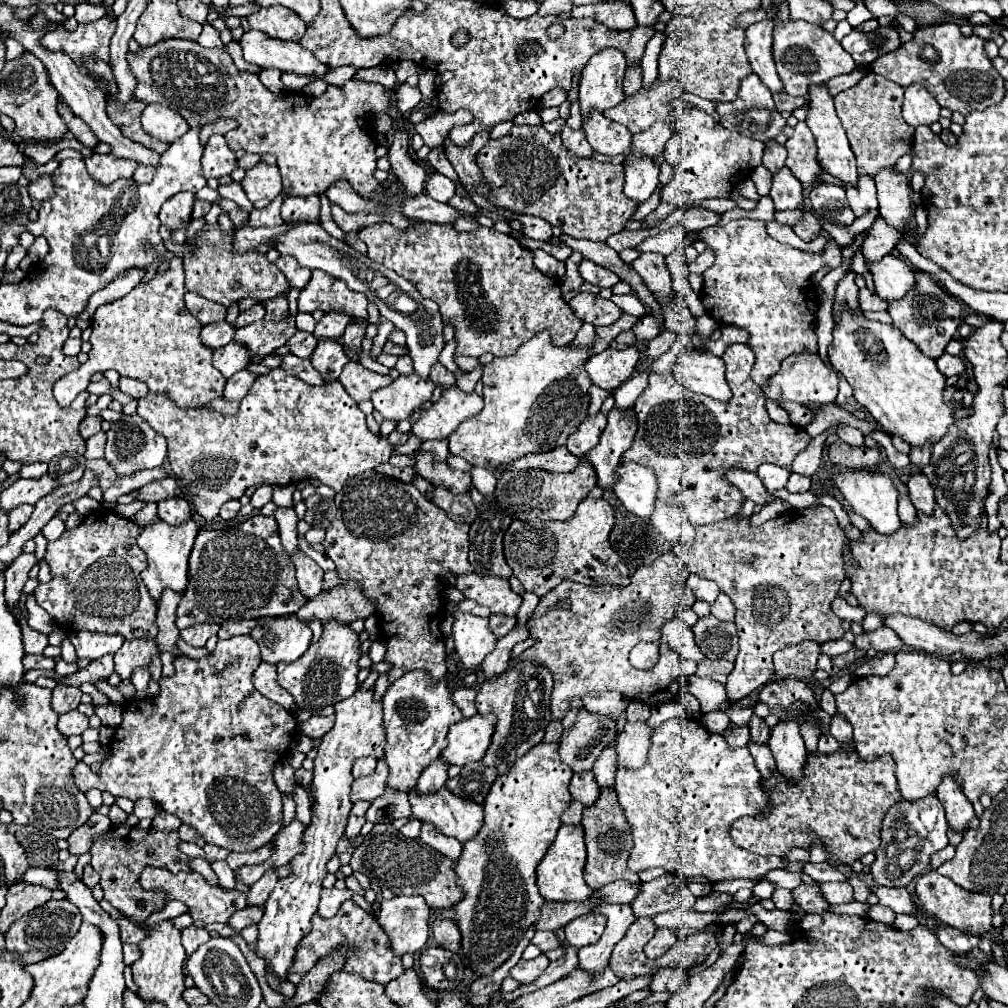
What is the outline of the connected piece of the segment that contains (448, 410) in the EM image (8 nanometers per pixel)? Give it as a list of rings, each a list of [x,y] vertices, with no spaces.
[[[456,386],[446,390],[438,402],[432,404],[430,410],[422,412],[420,420],[412,426],[412,434],[424,440],[446,440],[458,424],[468,420],[470,416],[482,410],[482,398],[472,392],[466,394]]]

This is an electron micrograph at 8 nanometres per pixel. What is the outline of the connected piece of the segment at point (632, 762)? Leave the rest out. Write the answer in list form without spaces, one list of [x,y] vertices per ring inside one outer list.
[[[628,722],[616,740],[618,768],[642,768],[642,764],[646,764],[650,736],[652,730],[648,728],[648,724]]]

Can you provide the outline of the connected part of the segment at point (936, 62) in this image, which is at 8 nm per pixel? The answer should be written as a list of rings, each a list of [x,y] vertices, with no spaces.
[[[954,22],[916,28],[910,42],[902,44],[902,48],[896,48],[894,52],[888,52],[886,56],[880,56],[872,66],[872,72],[904,88],[910,84],[922,84],[940,106],[964,116],[974,110],[984,110],[990,104],[998,104],[1006,94],[1002,76],[984,54],[984,40],[974,34],[962,36],[958,24]]]

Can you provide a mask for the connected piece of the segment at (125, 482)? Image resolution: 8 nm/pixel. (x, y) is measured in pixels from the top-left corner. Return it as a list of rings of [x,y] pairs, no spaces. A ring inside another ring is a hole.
[[[86,460],[86,468],[92,470],[98,478],[98,486],[104,492],[104,504],[108,504],[108,508],[116,508],[116,500],[122,494],[128,494],[132,490],[138,490],[146,484],[150,484],[152,480],[162,480],[166,478],[166,470],[162,466],[154,468],[154,470],[142,470],[142,472],[134,472],[132,476],[116,476],[114,470],[106,464],[106,460]]]

